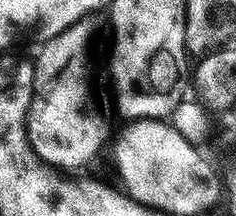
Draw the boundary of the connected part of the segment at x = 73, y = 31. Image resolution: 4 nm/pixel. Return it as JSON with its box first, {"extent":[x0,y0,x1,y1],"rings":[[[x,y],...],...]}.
{"extent":[28,16,108,172],"rings":[[[89,16],[58,32],[50,41],[43,43],[34,57],[34,84],[32,103],[28,109],[28,143],[43,162],[64,172],[72,172],[75,166],[84,166],[100,150],[108,138],[108,122],[92,95],[92,74],[88,71],[88,53],[92,50],[92,37],[96,34],[95,17]]]}

